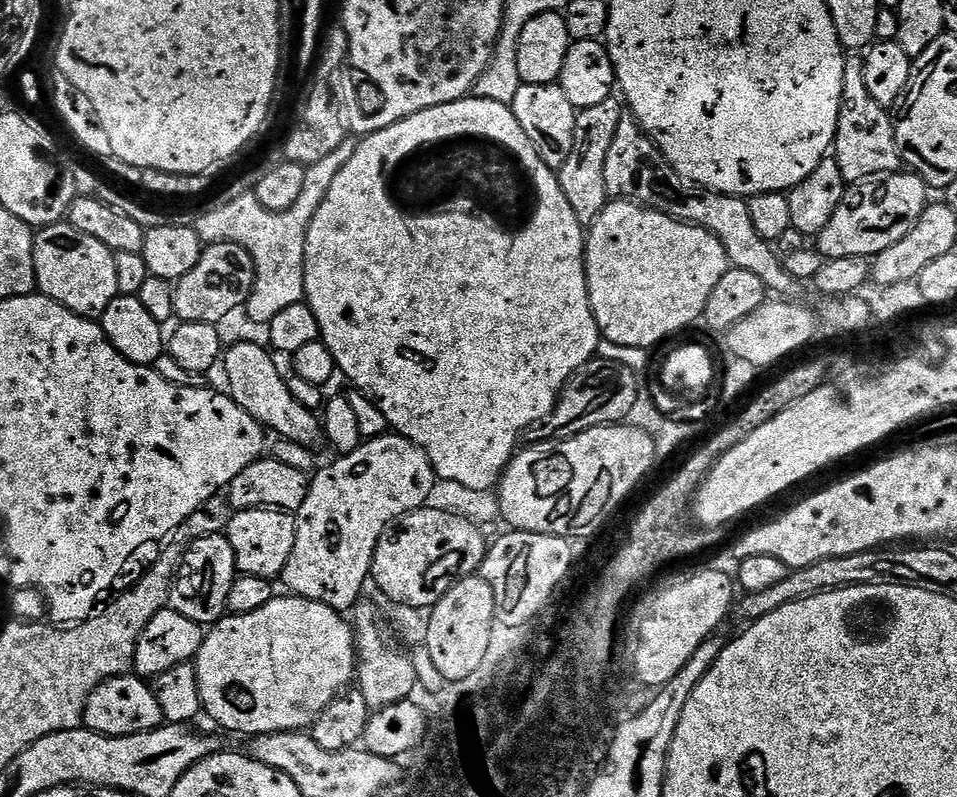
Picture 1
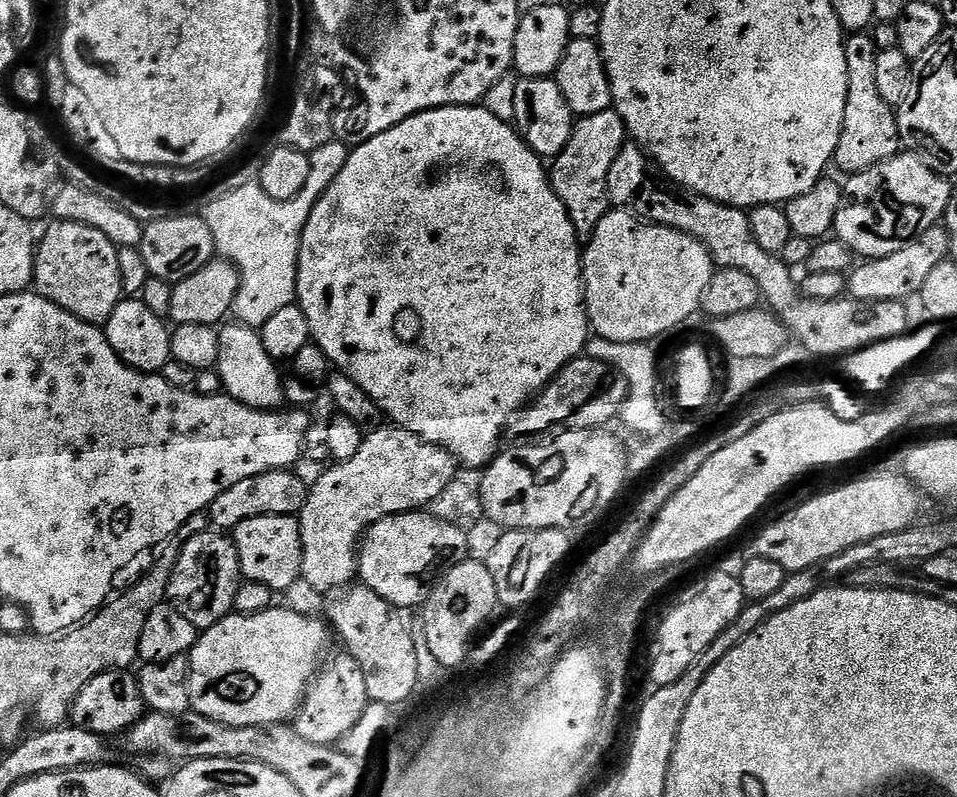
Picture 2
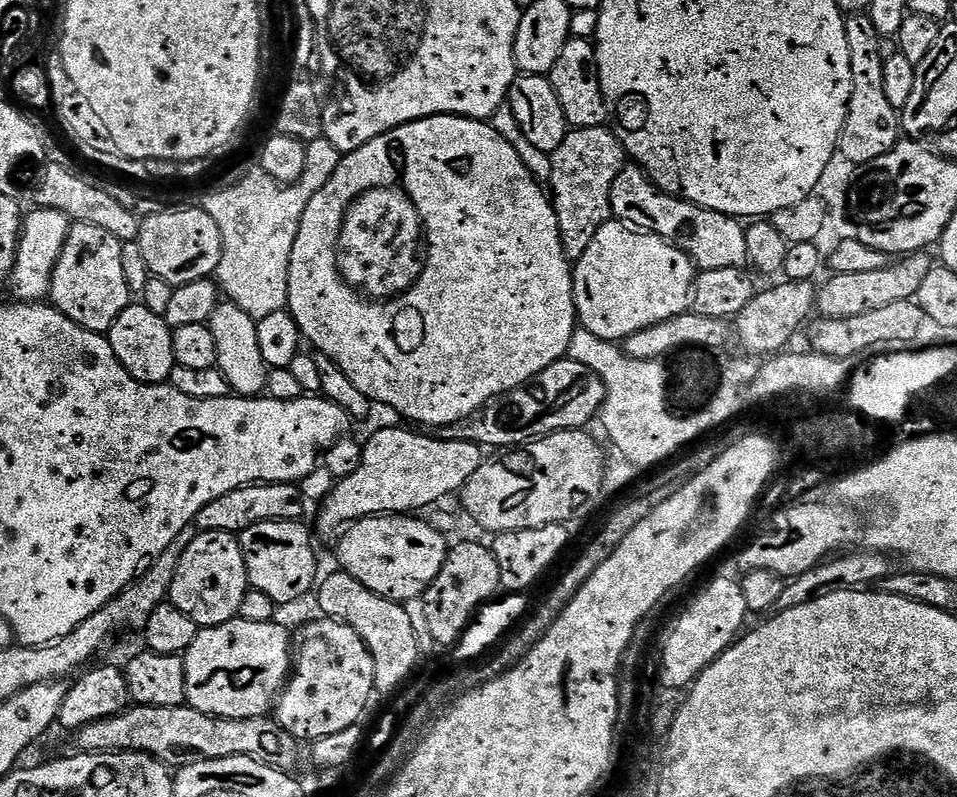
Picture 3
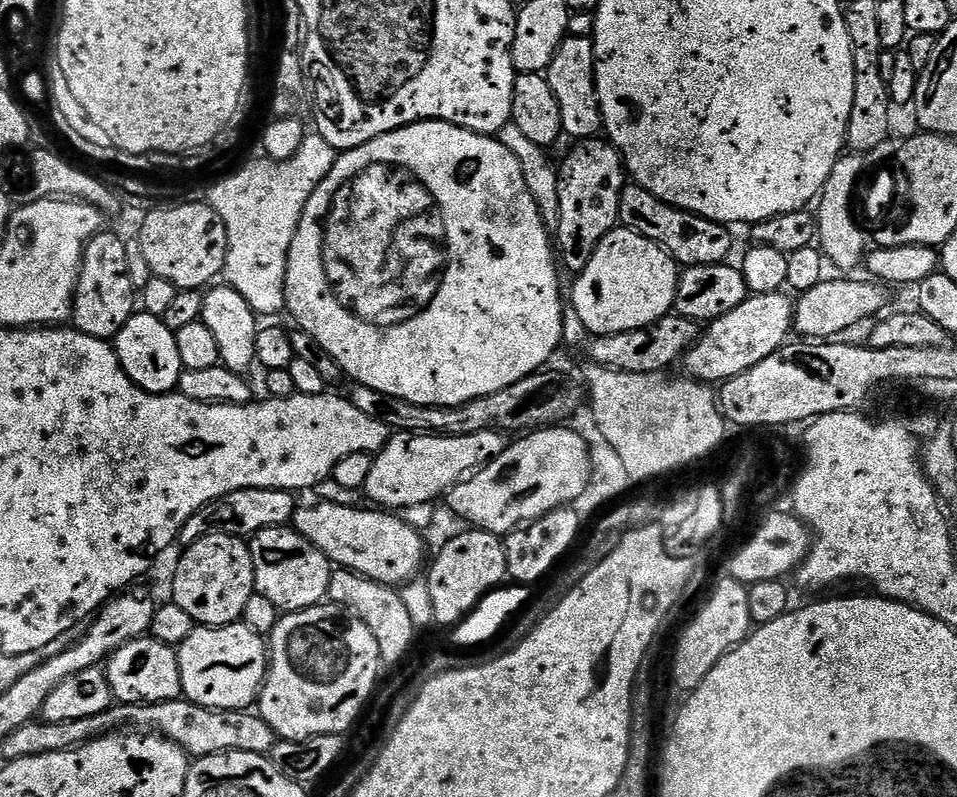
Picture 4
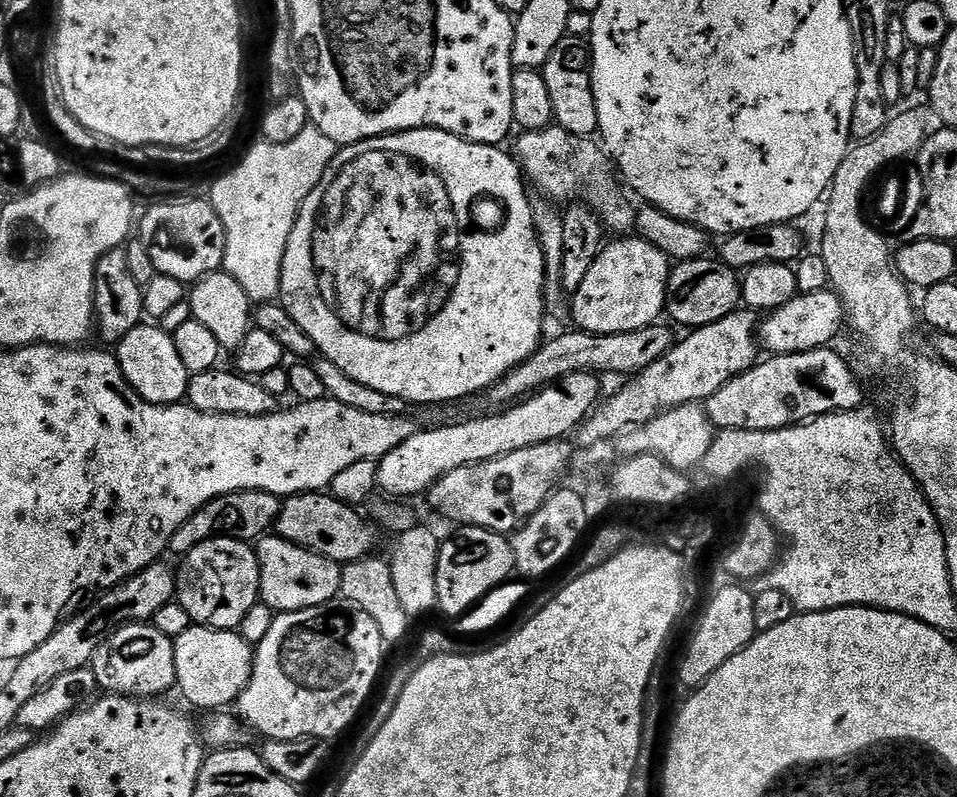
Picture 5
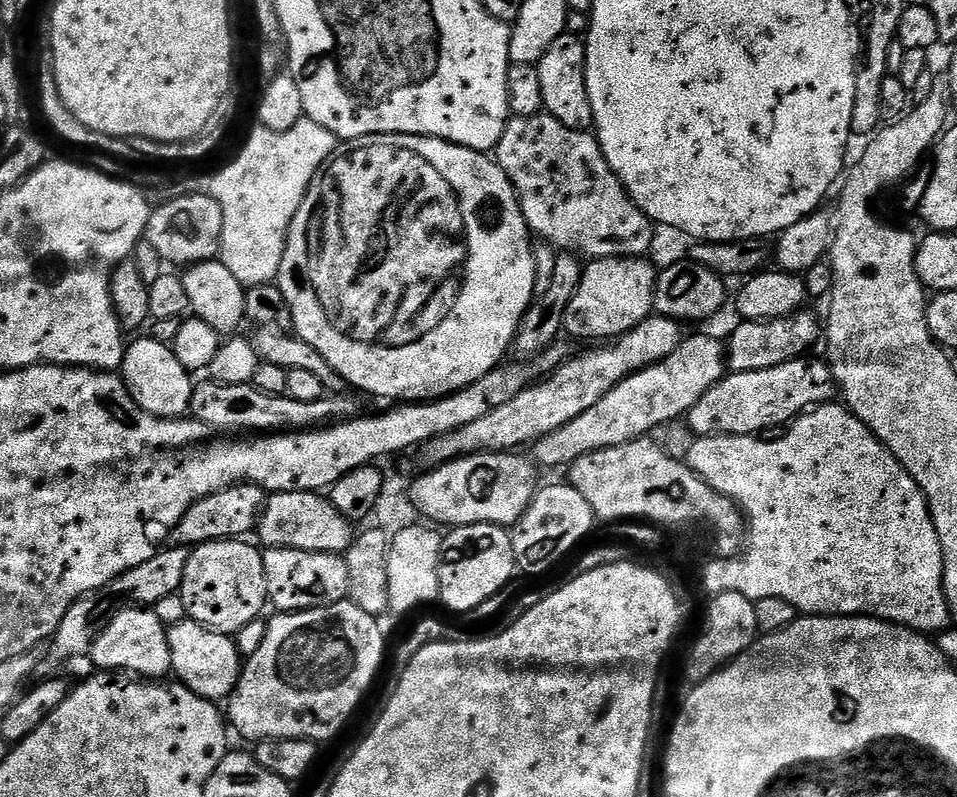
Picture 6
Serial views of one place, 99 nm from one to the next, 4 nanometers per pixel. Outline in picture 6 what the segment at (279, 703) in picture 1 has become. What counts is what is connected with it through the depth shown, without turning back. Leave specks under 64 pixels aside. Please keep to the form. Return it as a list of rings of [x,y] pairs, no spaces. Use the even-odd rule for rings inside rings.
[[[187,619],[168,628],[168,645],[172,672],[179,683],[194,694],[213,702],[223,701],[232,695],[240,681],[242,657],[231,635],[213,632],[211,628],[201,626],[197,620]]]

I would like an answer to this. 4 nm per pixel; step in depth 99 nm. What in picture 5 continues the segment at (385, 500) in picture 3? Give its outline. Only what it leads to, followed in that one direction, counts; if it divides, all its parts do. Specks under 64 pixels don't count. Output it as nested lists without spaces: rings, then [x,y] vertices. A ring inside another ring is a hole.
[[[575,372],[503,410],[496,410],[500,412],[494,413],[493,416],[480,416],[477,420],[464,420],[461,424],[448,424],[445,428],[428,428],[425,432],[424,429],[418,430],[410,438],[406,438],[402,446],[394,446],[390,454],[379,460],[379,487],[385,488],[383,491],[392,498],[408,498],[404,496],[416,496],[419,492],[421,495],[427,493],[439,476],[446,475],[450,470],[496,460],[499,456],[514,454],[514,450],[526,450],[526,446],[545,444],[551,440],[563,441],[567,432],[568,435],[575,433],[580,424],[588,419],[592,409],[601,399],[600,380],[599,375],[590,372]]]

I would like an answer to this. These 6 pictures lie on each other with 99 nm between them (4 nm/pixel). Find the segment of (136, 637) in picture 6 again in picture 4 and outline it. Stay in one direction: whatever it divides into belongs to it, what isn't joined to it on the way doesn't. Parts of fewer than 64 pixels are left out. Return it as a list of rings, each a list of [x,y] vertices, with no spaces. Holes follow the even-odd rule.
[[[150,634],[127,640],[106,661],[106,671],[113,701],[122,704],[157,704],[181,699],[184,687],[180,673],[180,657],[171,644],[164,644]]]

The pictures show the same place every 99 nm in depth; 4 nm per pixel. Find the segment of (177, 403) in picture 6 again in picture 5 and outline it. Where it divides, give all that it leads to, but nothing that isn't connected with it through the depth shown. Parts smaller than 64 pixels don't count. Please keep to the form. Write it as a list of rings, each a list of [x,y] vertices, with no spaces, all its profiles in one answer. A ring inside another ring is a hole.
[[[141,322],[115,345],[114,355],[122,366],[126,382],[143,400],[151,404],[179,404],[188,395],[190,374],[172,341],[172,333],[152,322]]]

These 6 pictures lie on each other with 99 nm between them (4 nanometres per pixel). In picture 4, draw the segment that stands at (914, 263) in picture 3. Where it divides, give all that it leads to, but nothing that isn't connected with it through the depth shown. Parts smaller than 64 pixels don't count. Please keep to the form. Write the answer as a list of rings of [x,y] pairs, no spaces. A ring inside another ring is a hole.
[[[825,278],[825,279],[821,280],[821,282],[818,286],[814,286],[814,290],[810,290],[809,292],[799,293],[798,299],[795,301],[795,304],[794,304],[794,328],[795,328],[795,331],[797,333],[800,331],[801,334],[804,335],[801,337],[811,338],[813,341],[816,341],[816,342],[828,342],[828,341],[831,341],[833,338],[843,337],[843,336],[840,336],[843,334],[843,332],[850,331],[851,328],[855,326],[855,324],[860,324],[863,322],[863,320],[869,319],[868,321],[871,321],[873,318],[879,317],[881,315],[881,313],[883,313],[885,311],[885,309],[883,310],[883,308],[886,307],[888,304],[889,289],[887,287],[885,287],[885,285],[883,285],[879,282],[873,282],[871,279],[868,279],[868,278],[863,278],[863,279],[864,280],[831,280],[831,278]]]

